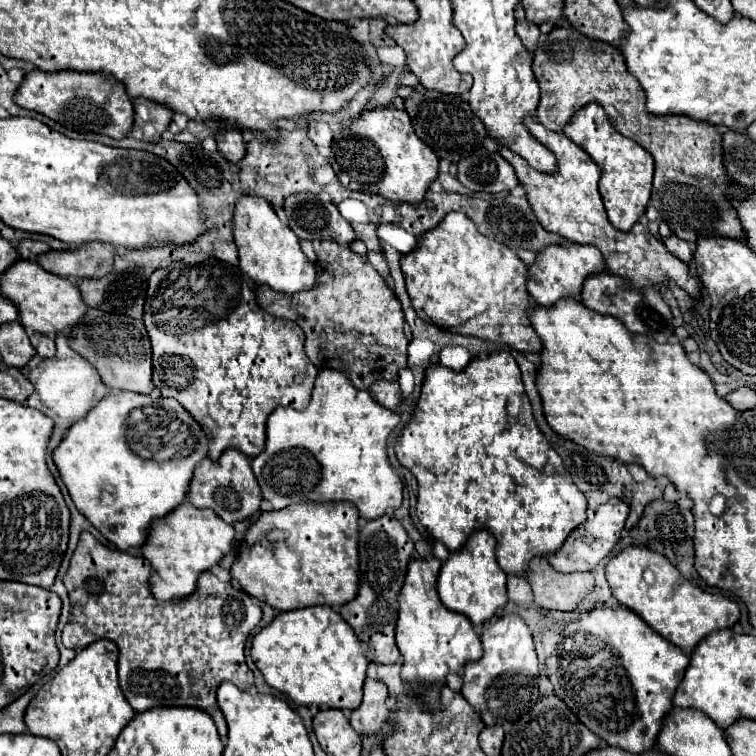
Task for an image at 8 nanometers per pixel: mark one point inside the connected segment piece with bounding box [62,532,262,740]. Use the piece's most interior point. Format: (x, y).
(189, 639)

